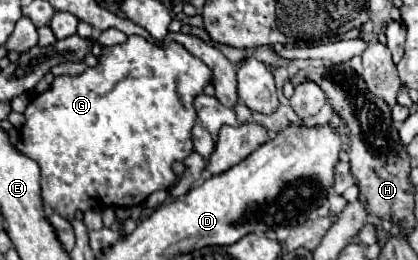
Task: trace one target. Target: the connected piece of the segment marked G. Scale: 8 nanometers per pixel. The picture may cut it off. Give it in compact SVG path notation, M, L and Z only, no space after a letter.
M130 36L126 44L106 46L102 58L94 68L80 76L58 76L54 84L34 96L24 112L26 124L22 126L16 148L38 162L42 170L42 198L44 204L72 220L78 210L102 210L110 206L132 208L156 190L168 190L178 176L172 164L192 152L192 126L196 124L194 98L200 96L206 84L212 82L212 68L200 58L192 56L176 42L160 46L140 36Z

